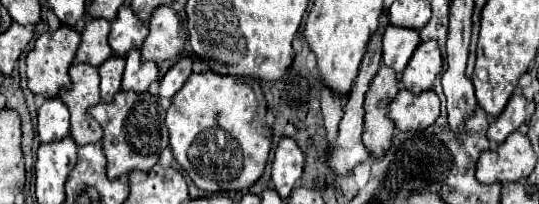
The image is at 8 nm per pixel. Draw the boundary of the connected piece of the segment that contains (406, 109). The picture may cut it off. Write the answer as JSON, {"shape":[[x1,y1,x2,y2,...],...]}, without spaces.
{"shape":[[401,89,389,107,389,117,399,131,427,129,439,117,439,97,431,89,419,95]]}

